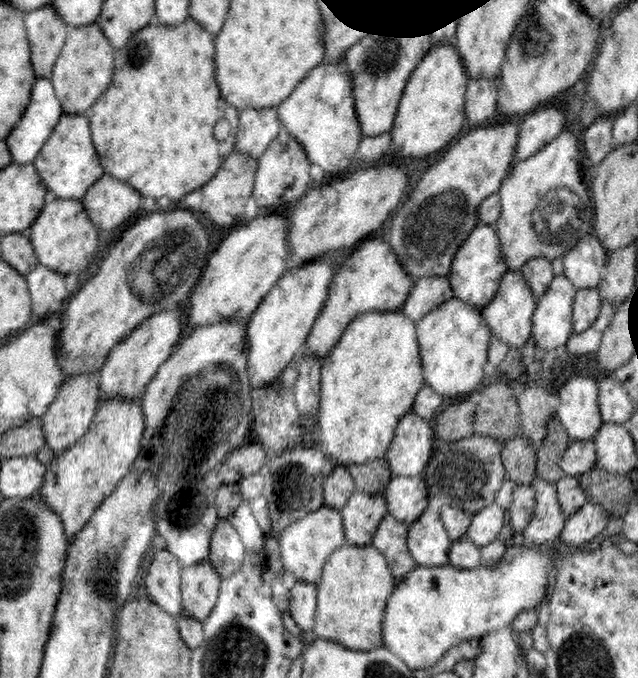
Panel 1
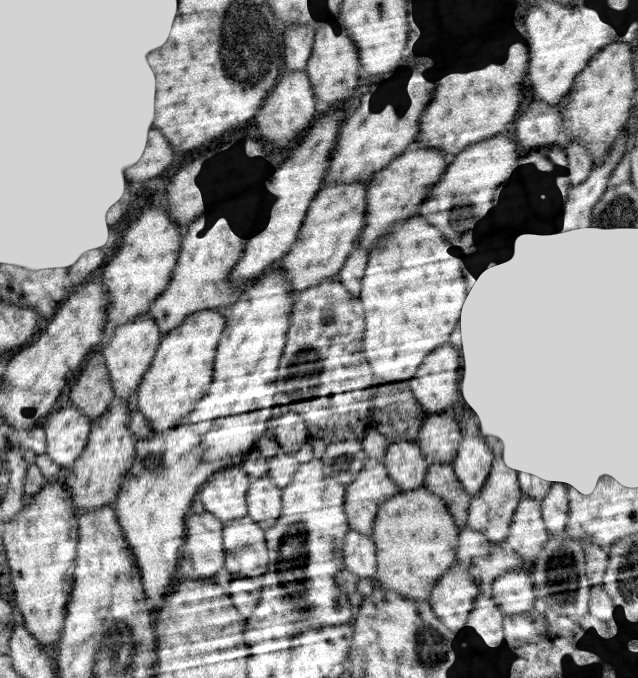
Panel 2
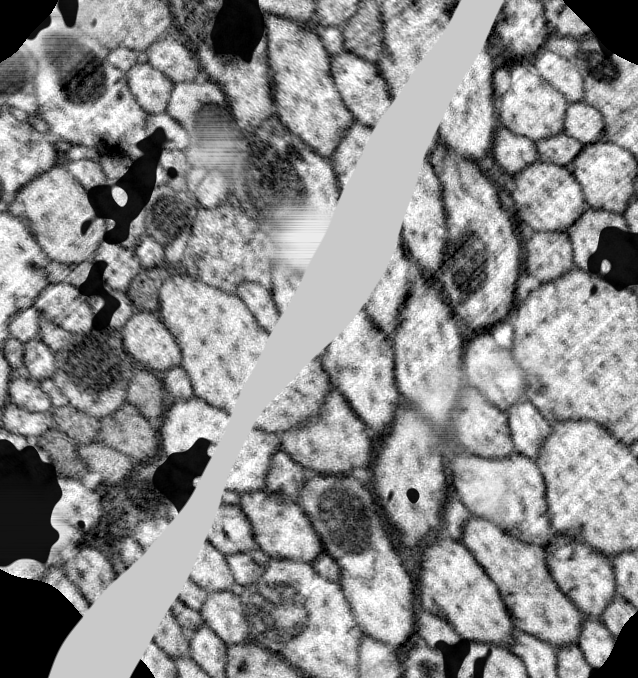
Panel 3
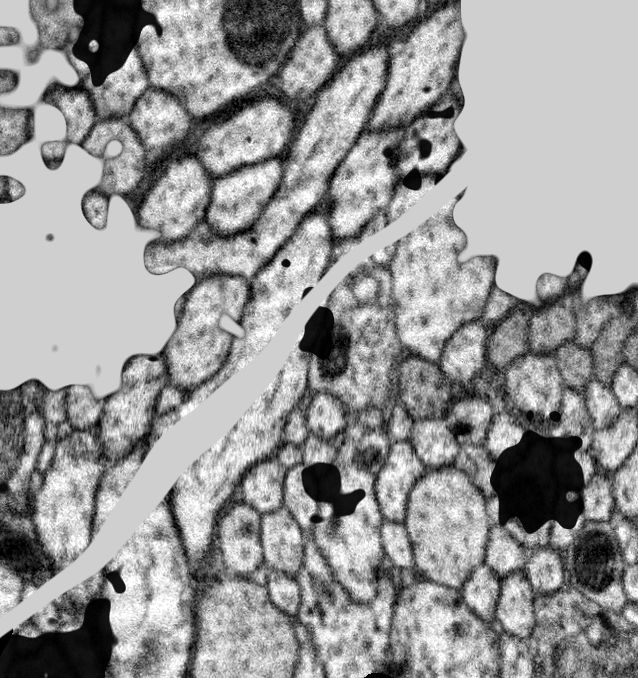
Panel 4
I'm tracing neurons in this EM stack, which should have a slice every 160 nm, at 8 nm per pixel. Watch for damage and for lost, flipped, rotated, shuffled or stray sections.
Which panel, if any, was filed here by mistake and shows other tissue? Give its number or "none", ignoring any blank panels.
none

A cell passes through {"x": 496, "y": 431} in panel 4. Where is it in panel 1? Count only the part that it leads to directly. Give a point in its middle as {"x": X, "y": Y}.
{"x": 427, "y": 541}

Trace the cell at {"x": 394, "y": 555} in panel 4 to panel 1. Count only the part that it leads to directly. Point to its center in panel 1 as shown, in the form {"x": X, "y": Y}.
{"x": 303, "y": 596}

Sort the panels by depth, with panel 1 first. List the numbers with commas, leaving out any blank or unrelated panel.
1, 3, 2, 4

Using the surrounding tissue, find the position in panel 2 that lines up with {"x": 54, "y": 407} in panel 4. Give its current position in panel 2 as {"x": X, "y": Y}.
{"x": 45, "y": 434}

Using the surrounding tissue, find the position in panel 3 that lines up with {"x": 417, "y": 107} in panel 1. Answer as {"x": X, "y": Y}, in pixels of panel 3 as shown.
{"x": 458, "y": 556}

